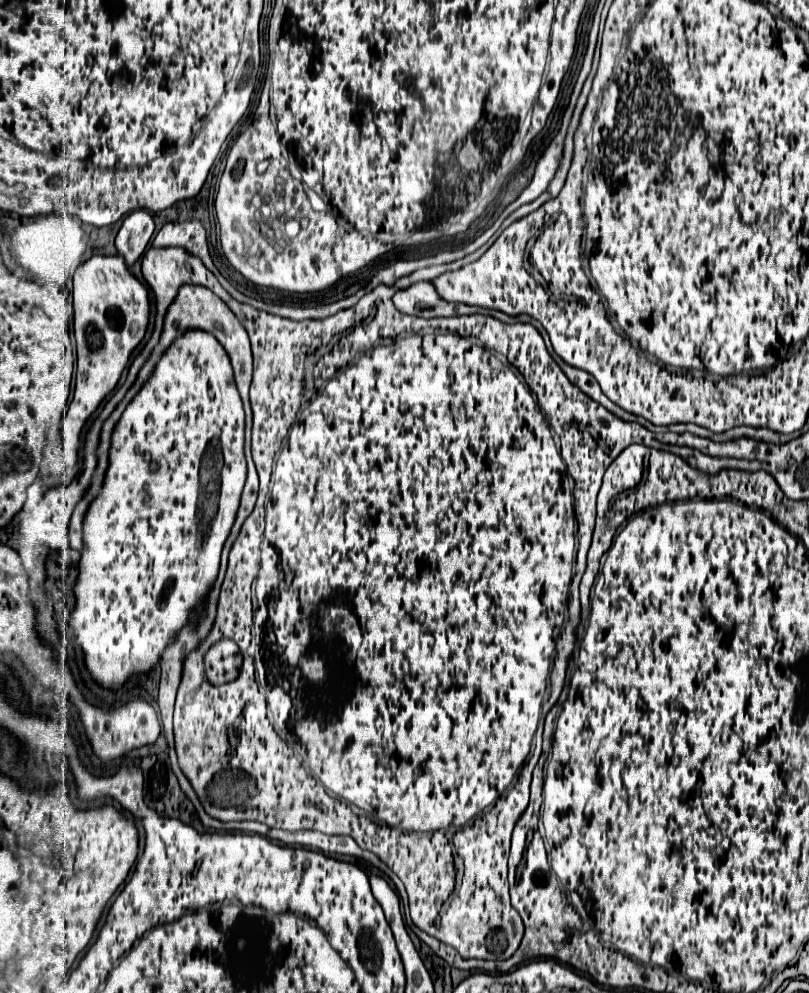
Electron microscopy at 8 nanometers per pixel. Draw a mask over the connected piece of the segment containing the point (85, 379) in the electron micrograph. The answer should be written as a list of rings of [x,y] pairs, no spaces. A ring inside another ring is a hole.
[[[92,256],[74,272],[74,338],[78,354],[76,390],[62,418],[60,444],[64,452],[64,464],[68,468],[78,462],[80,430],[90,414],[98,408],[104,396],[116,386],[130,352],[144,338],[150,302],[146,284],[138,282],[126,268],[122,256]]]

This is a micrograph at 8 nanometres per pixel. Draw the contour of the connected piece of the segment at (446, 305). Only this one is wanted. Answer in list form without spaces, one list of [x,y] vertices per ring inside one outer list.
[[[416,282],[404,290],[398,290],[394,294],[392,302],[402,314],[414,314],[420,318],[458,314],[458,304],[438,298],[438,294],[434,292],[434,286],[430,282]]]

